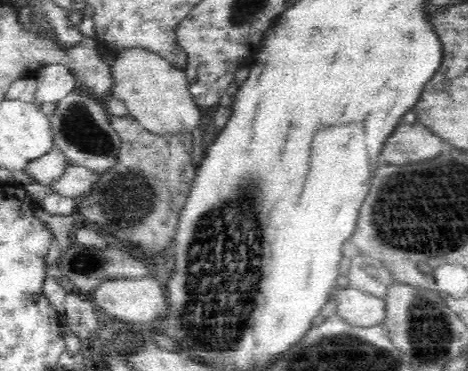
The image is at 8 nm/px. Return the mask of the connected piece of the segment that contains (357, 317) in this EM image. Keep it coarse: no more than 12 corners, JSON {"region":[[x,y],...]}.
{"region":[[347,286],[329,296],[335,314],[353,326],[385,320],[386,302]]}

